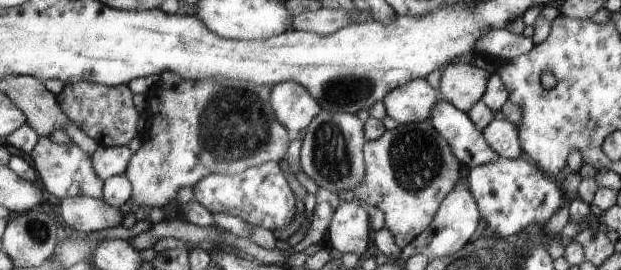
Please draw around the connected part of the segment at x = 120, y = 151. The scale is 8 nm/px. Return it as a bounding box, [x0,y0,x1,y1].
[91,146,133,181]

